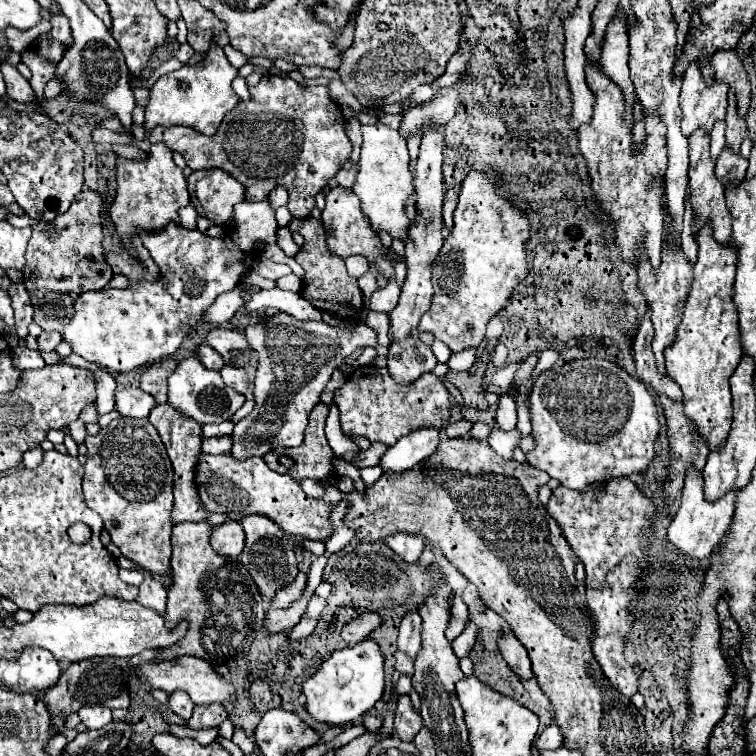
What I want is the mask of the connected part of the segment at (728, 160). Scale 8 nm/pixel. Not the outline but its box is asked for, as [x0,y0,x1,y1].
[716,148,748,186]

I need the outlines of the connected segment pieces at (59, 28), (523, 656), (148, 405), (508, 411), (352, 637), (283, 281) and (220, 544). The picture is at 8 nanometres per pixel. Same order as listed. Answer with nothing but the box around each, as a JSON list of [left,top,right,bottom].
[[50,12,72,42],[500,632,534,680],[114,388,156,418],[496,396,516,428],[340,612,382,646],[276,274,302,292],[212,522,244,558]]

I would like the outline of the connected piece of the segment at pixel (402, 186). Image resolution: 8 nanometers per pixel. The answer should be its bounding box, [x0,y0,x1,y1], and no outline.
[352,122,414,240]

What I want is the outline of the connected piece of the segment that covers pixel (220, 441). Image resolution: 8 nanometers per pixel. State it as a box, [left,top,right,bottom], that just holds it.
[202,436,232,454]

